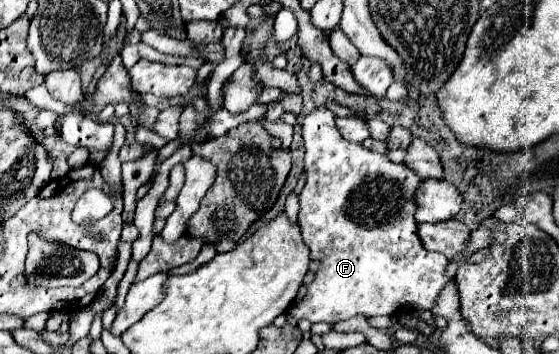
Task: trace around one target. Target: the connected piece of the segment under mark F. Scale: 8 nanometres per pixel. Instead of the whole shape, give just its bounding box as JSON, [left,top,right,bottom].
[287,109,449,323]

